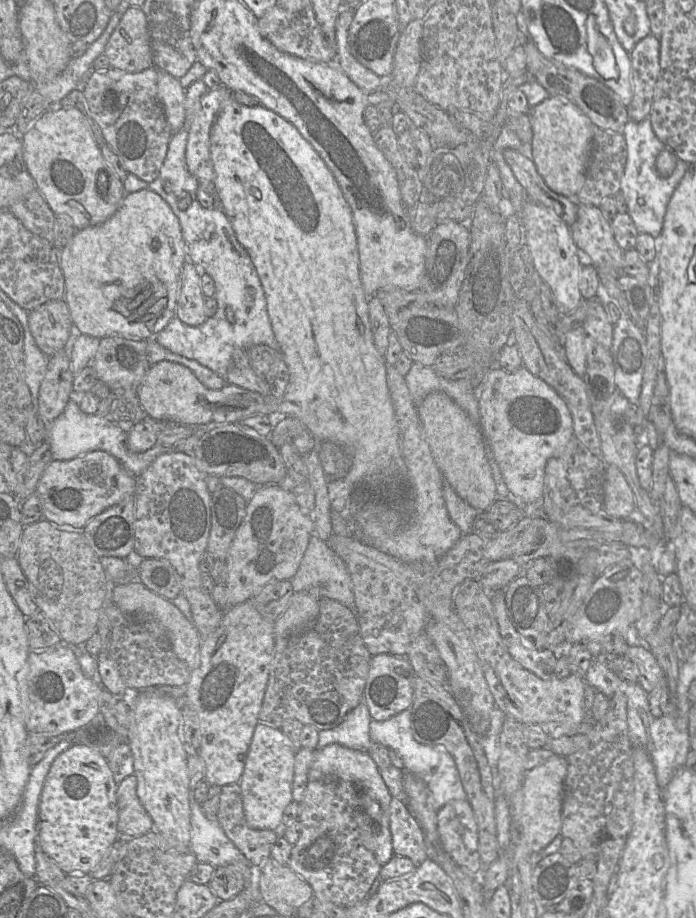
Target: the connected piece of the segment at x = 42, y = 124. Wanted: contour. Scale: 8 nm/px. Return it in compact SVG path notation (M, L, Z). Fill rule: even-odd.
M51 107L45 111L21 136L23 144L23 159L26 168L32 176L36 188L56 216L67 217L76 230L104 223L118 210L126 195L123 180L105 161L101 149L93 136L91 127L83 114L76 108ZM105 172L108 177L108 187L103 195L97 188L97 175Z

